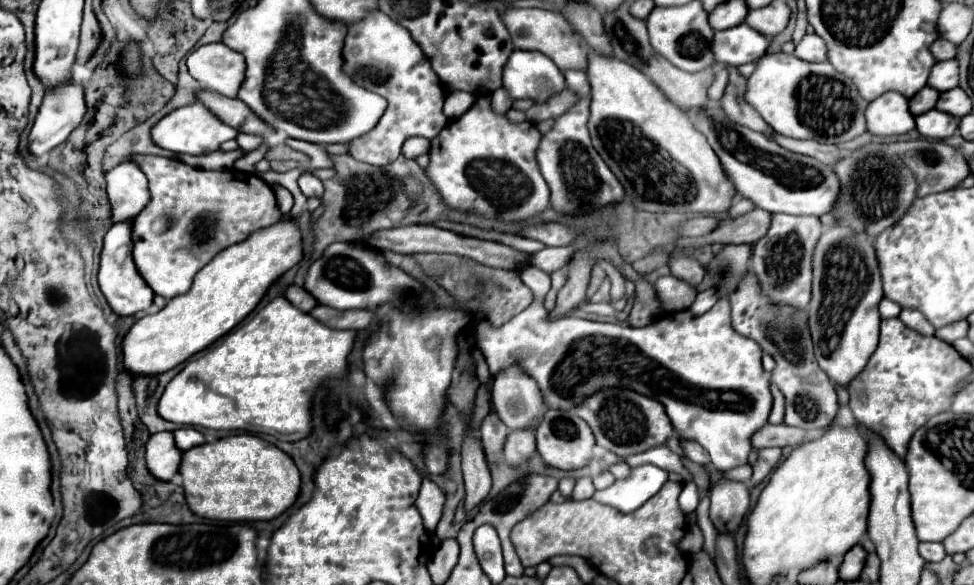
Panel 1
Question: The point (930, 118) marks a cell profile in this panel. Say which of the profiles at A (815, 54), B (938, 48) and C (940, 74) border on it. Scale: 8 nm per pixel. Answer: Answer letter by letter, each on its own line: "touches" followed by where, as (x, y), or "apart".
A: apart
B: apart
C: apart

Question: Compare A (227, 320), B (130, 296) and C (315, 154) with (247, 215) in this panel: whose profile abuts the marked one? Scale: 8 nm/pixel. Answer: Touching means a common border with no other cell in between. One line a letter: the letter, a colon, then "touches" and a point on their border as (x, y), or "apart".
A: touches (221, 251)
B: touches (135, 262)
C: apart

